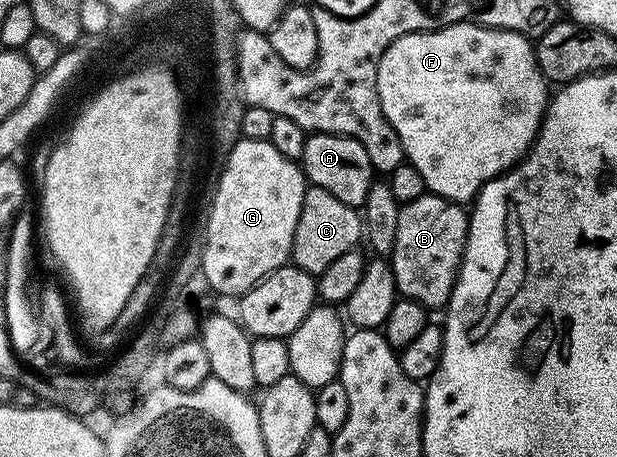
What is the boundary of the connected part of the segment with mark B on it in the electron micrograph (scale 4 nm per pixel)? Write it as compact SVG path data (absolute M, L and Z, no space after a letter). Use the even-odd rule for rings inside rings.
M426 192L400 208L396 242L389 258L400 298L421 303L429 311L446 306L463 261L468 220L468 210L460 202L438 197L436 193Z

